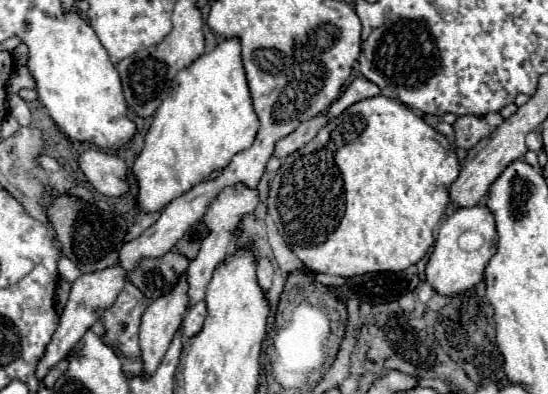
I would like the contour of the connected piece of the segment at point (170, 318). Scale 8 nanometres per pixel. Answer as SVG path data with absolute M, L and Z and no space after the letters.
M181 274L173 290L157 298L143 314L139 338L143 350L143 370L147 376L157 370L157 364L163 360L175 332L183 322L183 316L189 308L187 290L187 274Z

